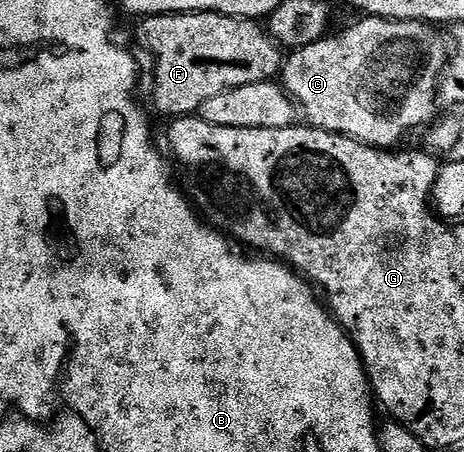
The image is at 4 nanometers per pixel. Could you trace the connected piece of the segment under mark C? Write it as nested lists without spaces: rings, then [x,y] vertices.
[[[367,16],[359,19],[359,24],[354,24],[351,28],[343,30],[339,36],[335,34],[327,35],[326,39],[318,40],[314,44],[309,44],[303,48],[293,49],[285,57],[282,71],[280,73],[281,87],[285,88],[287,96],[294,101],[295,105],[306,115],[305,123],[311,128],[328,130],[341,136],[350,136],[353,140],[359,140],[361,144],[369,144],[372,148],[383,150],[393,149],[409,132],[425,129],[427,125],[435,119],[434,104],[436,105],[436,89],[442,79],[442,74],[446,70],[448,63],[448,44],[442,41],[442,36],[437,27],[432,24],[422,24],[411,20],[382,20],[378,16]]]

